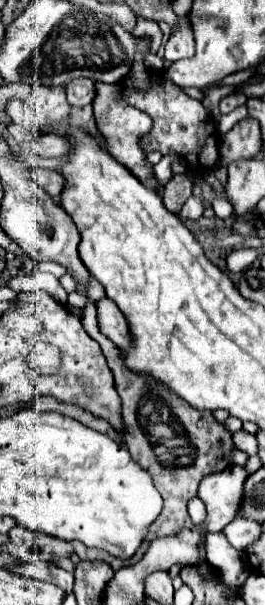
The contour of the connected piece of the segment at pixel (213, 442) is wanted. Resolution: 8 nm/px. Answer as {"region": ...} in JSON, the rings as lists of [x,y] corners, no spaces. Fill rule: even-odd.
{"region":[[[92,301],[84,309],[82,325],[84,325],[86,333],[94,341],[98,341],[98,345],[102,347],[108,367],[114,375],[114,385],[122,399],[122,423],[126,427],[126,431],[124,431],[126,447],[128,447],[132,459],[142,469],[150,471],[154,485],[158,485],[160,495],[164,499],[164,509],[162,509],[160,517],[150,525],[150,533],[148,533],[146,541],[142,543],[142,547],[136,551],[136,555],[128,561],[116,561],[116,559],[108,561],[110,567],[114,571],[118,571],[120,567],[138,563],[154,539],[174,535],[176,531],[180,531],[184,527],[194,527],[186,505],[192,497],[196,497],[198,483],[202,481],[202,477],[230,467],[228,449],[226,449],[228,447],[226,431],[224,431],[224,425],[218,421],[202,421],[202,413],[192,409],[178,395],[174,395],[164,383],[150,379],[146,375],[136,375],[130,369],[126,369],[124,361],[120,357],[120,349],[106,335],[100,333],[98,321],[96,321],[96,305]]]}

